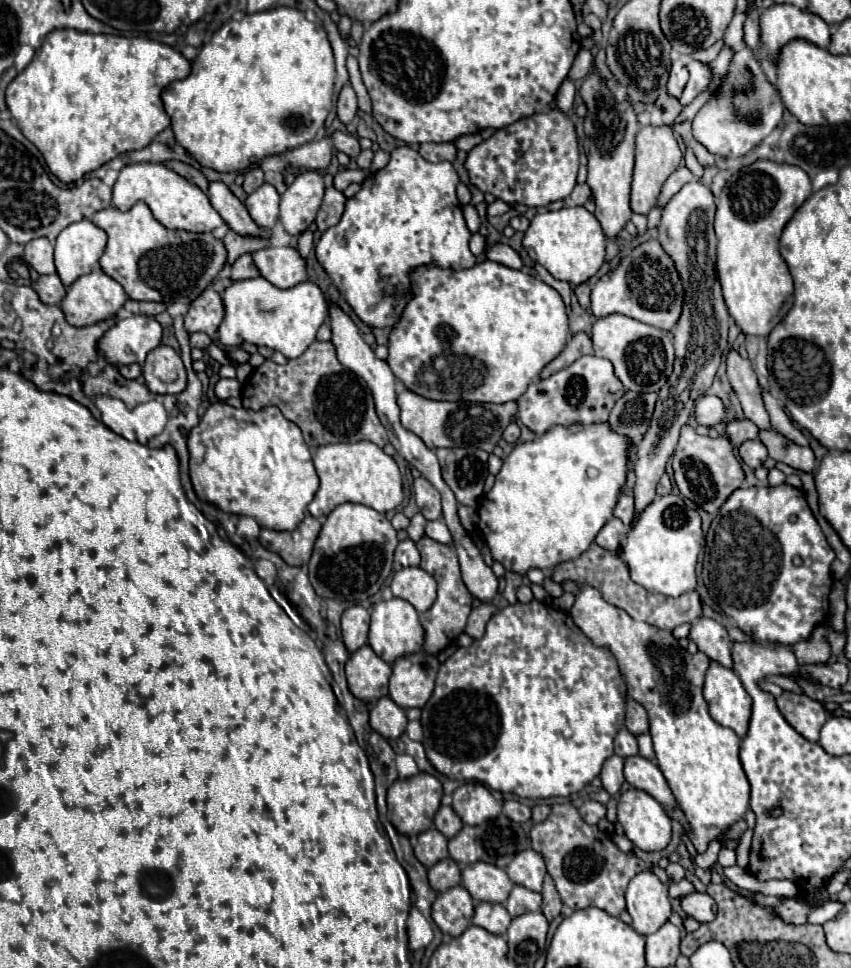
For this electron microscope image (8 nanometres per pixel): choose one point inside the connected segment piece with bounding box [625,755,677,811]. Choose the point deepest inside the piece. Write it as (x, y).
(643, 774)

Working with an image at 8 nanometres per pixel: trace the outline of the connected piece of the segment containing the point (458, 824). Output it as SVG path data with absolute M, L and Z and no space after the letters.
M441 805L439 811L435 813L433 827L439 829L447 839L451 839L451 837L455 837L461 831L463 821L459 819L459 815L453 811L451 805Z

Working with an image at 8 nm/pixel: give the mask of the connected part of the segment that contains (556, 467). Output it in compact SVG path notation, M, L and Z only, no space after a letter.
M573 423L569 427L563 425L553 425L547 433L543 433L541 437L533 439L533 441L525 441L525 443L517 443L513 447L513 451L507 455L507 459L503 461L501 471L495 475L495 485L491 487L491 491L483 497L483 501L479 503L479 529L485 535L485 541L489 543L491 555L495 561L499 561L507 571L515 571L515 573L527 573L533 567L539 569L549 569L553 565L565 563L569 559L577 559L583 551L589 549L589 545L593 543L595 535L601 531L601 527L613 517L613 509L617 505L617 495L621 493L625 481L627 481L627 469L629 469L629 447L631 447L631 439L627 435L621 435L617 431L613 431L609 427L609 423L591 423L591 425L583 425L583 423Z

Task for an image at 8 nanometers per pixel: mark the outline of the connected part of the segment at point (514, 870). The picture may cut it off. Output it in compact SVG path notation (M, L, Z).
M531 847L521 851L509 865L507 865L507 875L513 883L523 885L531 891L541 891L543 877L545 877L545 861L541 853L533 851Z

